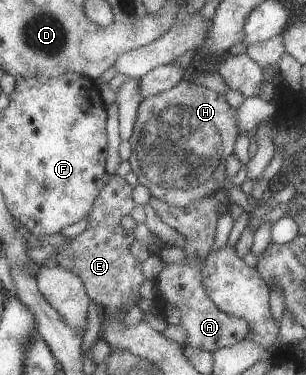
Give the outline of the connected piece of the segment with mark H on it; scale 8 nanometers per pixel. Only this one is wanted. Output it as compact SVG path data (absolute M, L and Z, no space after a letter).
M189 77L183 78L175 87L164 91L163 93L146 97L139 106L138 116L136 119L136 129L133 137L130 139L132 147L129 161L132 163L133 172L137 175L139 183L146 185L155 198L163 200L167 205L186 208L192 203L198 202L203 198L213 196L218 189L223 189L227 181L227 157L233 155L237 137L239 137L239 113L229 102L226 94L220 94L213 90L202 87L198 83L191 81Z

